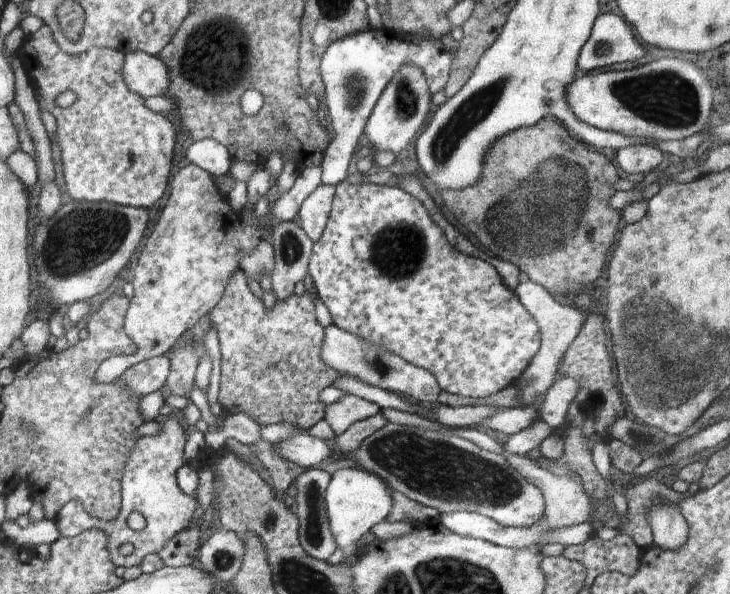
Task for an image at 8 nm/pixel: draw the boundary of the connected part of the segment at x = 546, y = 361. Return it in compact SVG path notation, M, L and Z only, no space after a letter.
M530 280L518 284L515 289L520 303L528 310L528 313L538 324L541 333L541 346L537 356L530 362L527 370L523 373L525 376L518 380L518 388L521 396L520 400L524 405L531 406L534 399L544 398L544 394L556 384L555 374L559 374L559 366L570 344L580 333L584 322L587 320L587 314L578 306L572 305L570 301L556 302L554 298L542 287Z

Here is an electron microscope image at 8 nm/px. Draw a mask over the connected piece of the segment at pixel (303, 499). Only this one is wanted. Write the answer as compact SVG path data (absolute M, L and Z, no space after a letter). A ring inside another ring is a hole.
M311 467L292 483L296 485L296 503L298 504L297 516L299 519L299 544L301 548L311 557L318 561L326 562L337 549L337 542L331 534L327 515L325 512L325 491L327 490L331 475L317 467Z

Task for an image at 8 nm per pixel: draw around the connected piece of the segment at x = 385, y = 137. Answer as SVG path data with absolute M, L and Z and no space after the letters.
M405 65L394 74L365 125L364 136L368 138L370 147L373 147L373 153L392 152L398 155L408 148L408 144L416 139L428 124L426 118L431 111L432 98L427 81L417 67Z

